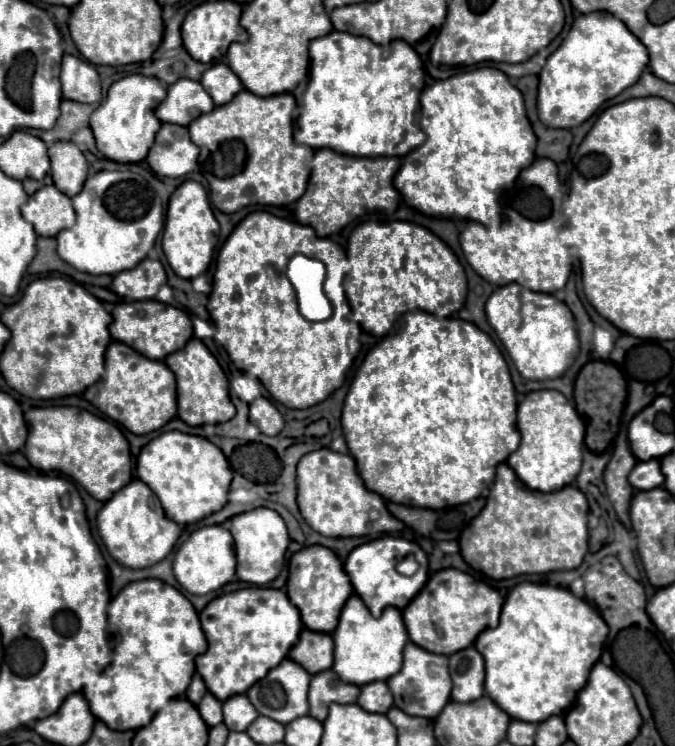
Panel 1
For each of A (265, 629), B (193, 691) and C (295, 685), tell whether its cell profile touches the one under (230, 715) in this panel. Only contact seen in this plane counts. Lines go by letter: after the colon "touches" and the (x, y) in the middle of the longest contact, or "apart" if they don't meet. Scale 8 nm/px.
A: touches (234, 695)
B: apart
C: touches (252, 703)

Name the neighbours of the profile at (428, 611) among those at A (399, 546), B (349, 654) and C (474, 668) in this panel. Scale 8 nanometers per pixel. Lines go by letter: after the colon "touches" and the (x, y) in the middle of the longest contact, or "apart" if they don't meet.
A: touches (418, 593)
B: touches (404, 625)
C: touches (460, 650)

